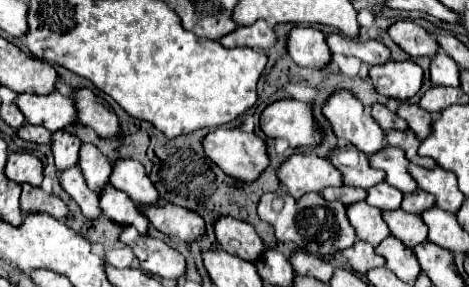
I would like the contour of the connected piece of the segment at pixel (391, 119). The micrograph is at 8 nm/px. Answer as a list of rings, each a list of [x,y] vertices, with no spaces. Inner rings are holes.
[[[375,103],[375,105],[371,107],[371,115],[373,115],[373,119],[375,119],[375,121],[385,129],[385,131],[389,131],[389,129],[405,131],[405,129],[409,129],[407,123],[405,123],[397,113],[391,113],[385,105]]]

